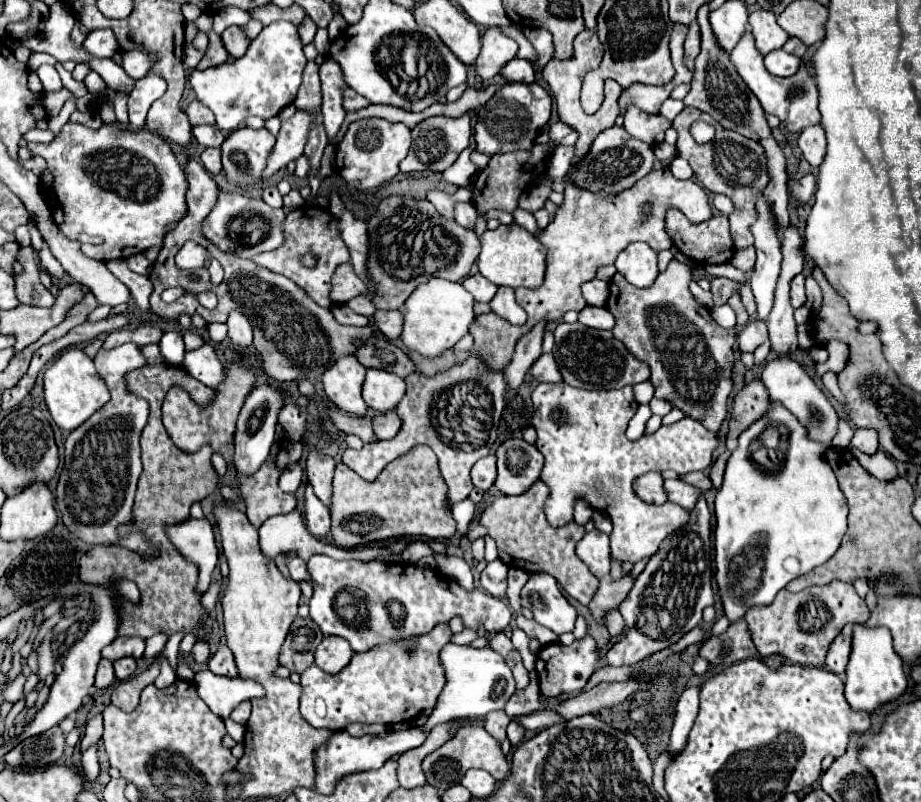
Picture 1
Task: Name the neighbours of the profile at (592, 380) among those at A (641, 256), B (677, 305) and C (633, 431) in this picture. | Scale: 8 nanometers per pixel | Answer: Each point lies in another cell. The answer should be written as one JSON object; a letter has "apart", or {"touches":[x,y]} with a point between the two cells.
{"A":"apart","B":{"touches":[632,354]},"C":"apart"}

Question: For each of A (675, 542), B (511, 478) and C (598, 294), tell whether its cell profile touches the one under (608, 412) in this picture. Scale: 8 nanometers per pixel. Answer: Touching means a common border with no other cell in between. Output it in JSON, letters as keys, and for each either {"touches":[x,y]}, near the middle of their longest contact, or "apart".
{"A":{"touches":[671,534]},"B":{"touches":[543,461]},"C":"apart"}

